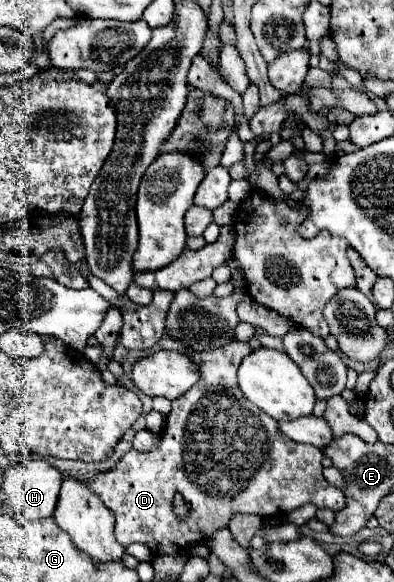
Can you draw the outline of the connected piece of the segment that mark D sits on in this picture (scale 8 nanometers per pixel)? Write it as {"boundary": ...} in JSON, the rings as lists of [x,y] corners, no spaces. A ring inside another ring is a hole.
{"boundary":[[[228,342],[222,348],[200,354],[190,350],[188,356],[198,366],[200,380],[186,394],[172,402],[172,412],[166,416],[156,450],[138,452],[132,448],[112,470],[94,472],[88,480],[84,480],[86,486],[104,502],[104,506],[114,512],[114,534],[122,546],[142,542],[154,554],[174,554],[188,544],[206,540],[216,530],[226,528],[232,514],[256,514],[260,518],[270,518],[286,516],[304,504],[314,504],[316,508],[328,508],[334,512],[346,506],[344,492],[322,476],[322,450],[286,438],[278,430],[276,422],[260,408],[252,406],[252,402],[248,402],[240,392],[236,384],[236,370],[248,352],[252,352],[248,342]],[[176,492],[180,492],[190,504],[192,514],[184,522],[176,520],[172,512],[172,500]]]}

